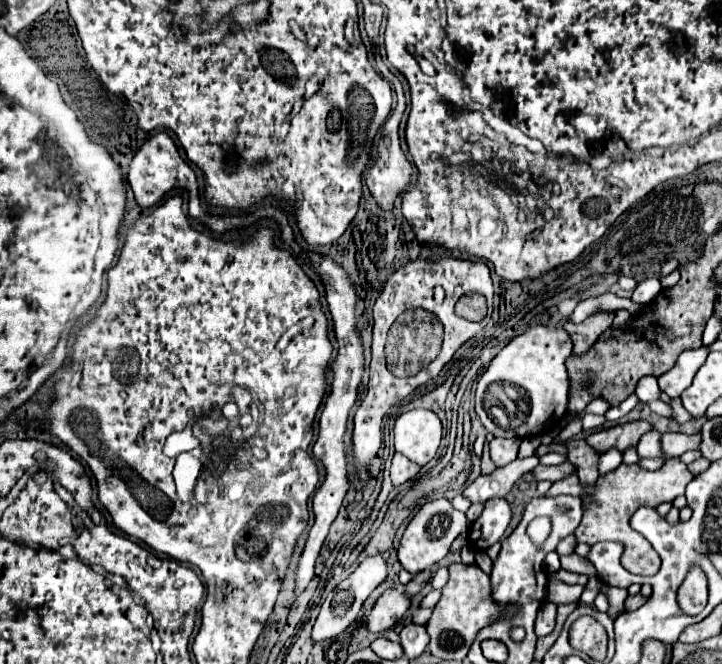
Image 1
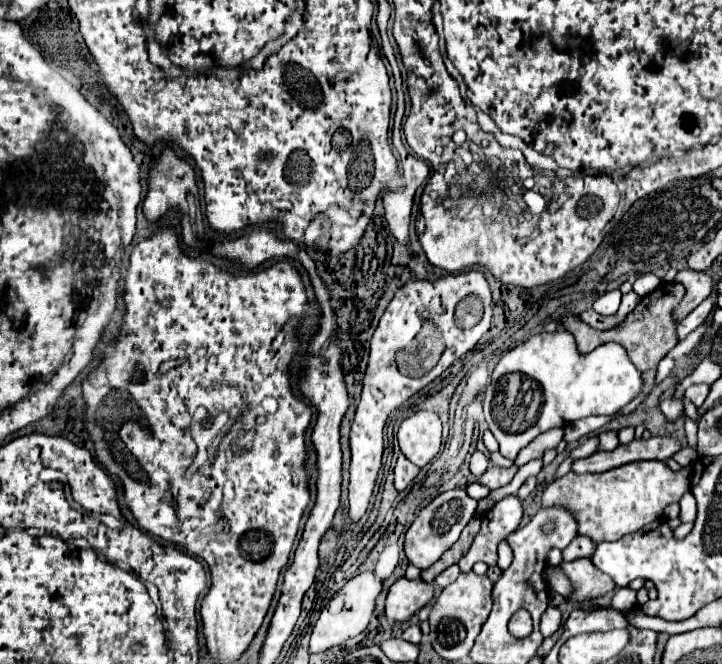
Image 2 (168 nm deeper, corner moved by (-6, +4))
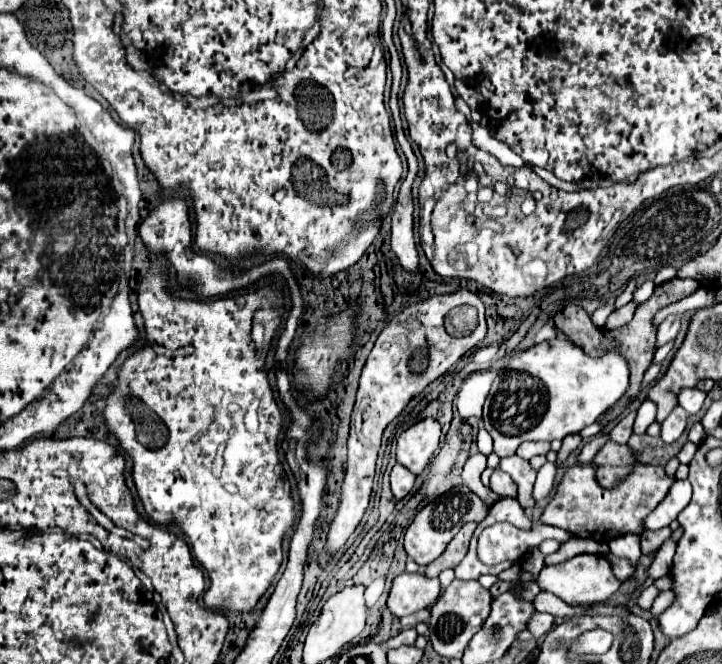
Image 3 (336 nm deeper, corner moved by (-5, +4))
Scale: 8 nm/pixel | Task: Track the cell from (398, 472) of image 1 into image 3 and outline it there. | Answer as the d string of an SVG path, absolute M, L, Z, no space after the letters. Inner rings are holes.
M397 463L391 471L391 491L395 499L403 499L413 489L413 483L415 483L415 475Z

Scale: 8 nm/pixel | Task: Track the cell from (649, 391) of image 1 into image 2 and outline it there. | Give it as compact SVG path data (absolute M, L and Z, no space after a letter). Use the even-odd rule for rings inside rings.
M664 399L660 403L660 409L666 415L666 419L670 419L670 421L682 417L682 413L684 413L684 407L682 407L682 403L678 399Z

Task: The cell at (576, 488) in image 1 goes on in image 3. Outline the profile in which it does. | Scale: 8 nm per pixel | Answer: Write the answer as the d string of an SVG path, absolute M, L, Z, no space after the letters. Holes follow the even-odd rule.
M637 463L625 481L621 481L613 489L603 489L595 479L595 465L587 467L575 465L565 473L563 481L555 491L555 497L545 507L541 521L545 525L565 529L571 535L591 537L595 541L605 541L605 543L627 533L641 535L643 533L641 521L663 501L673 481L675 479L667 477L663 467Z

